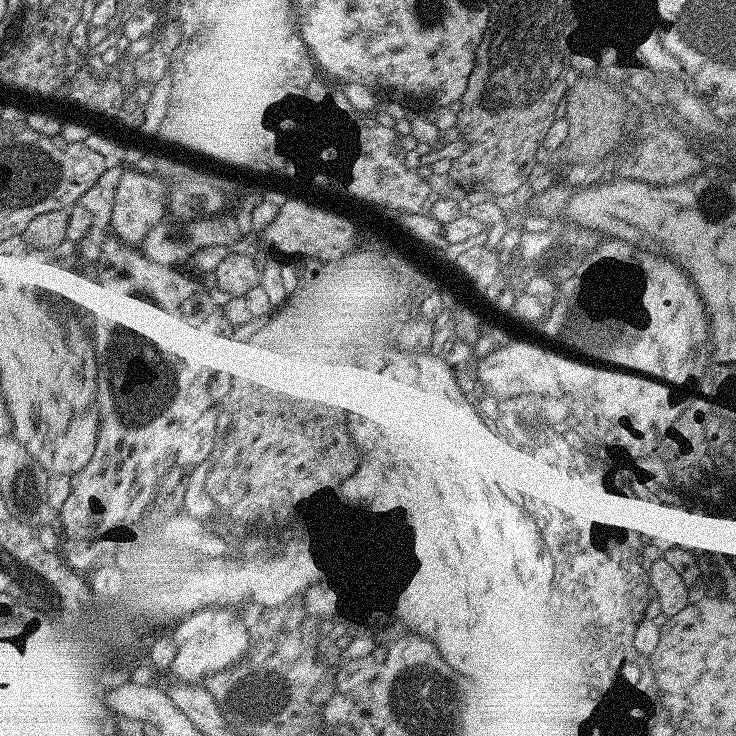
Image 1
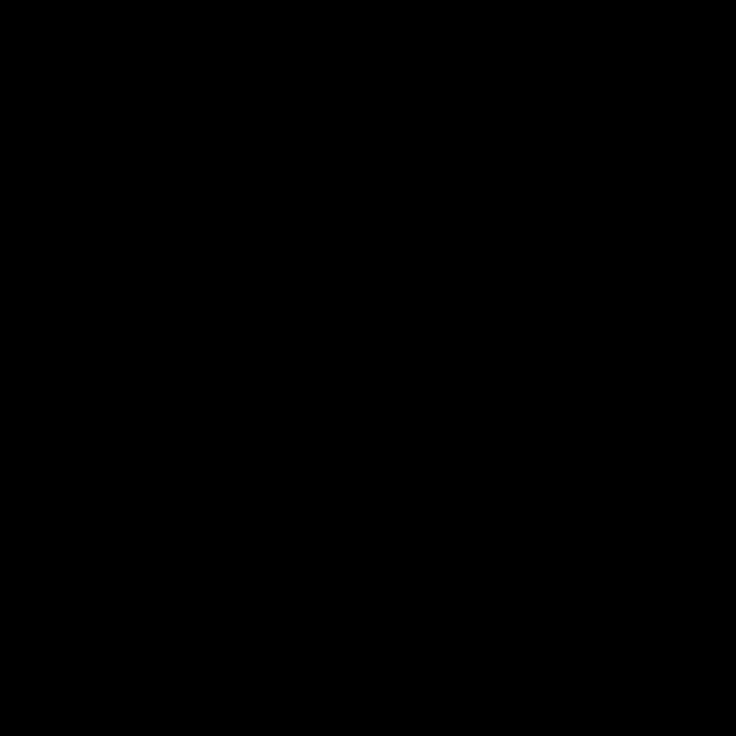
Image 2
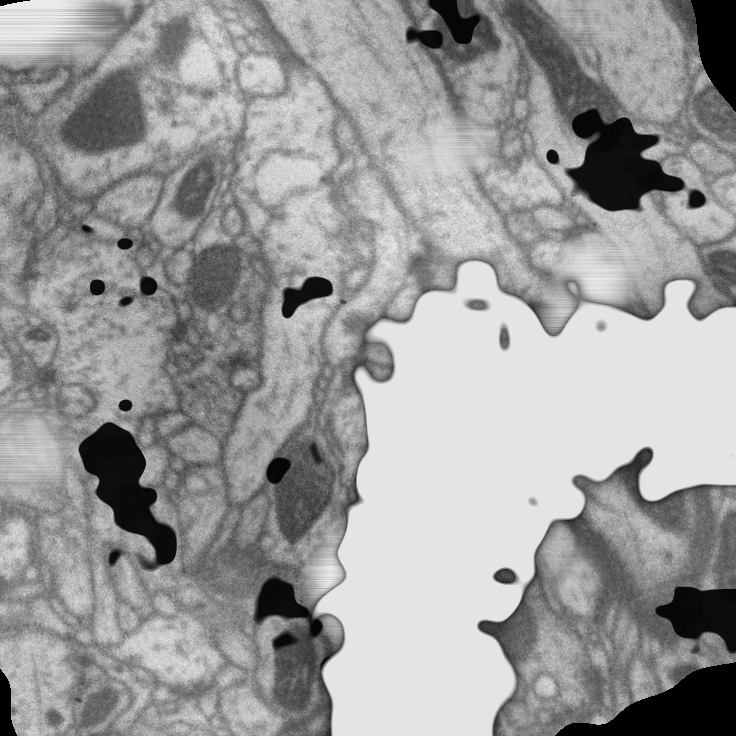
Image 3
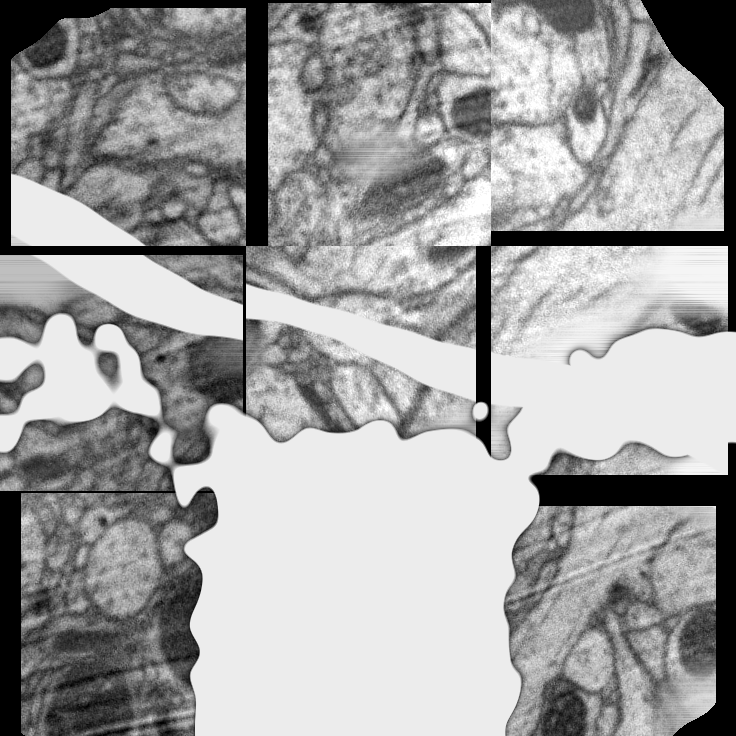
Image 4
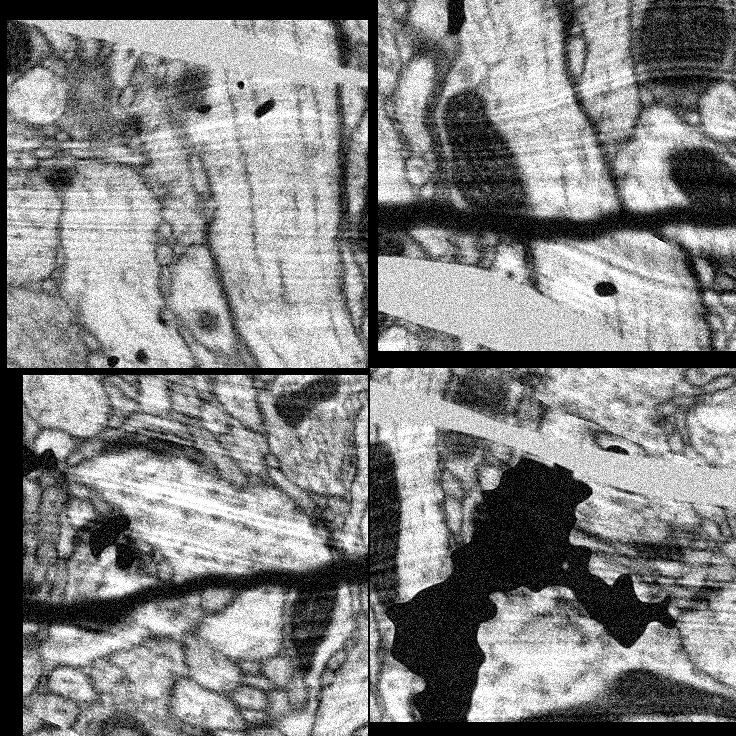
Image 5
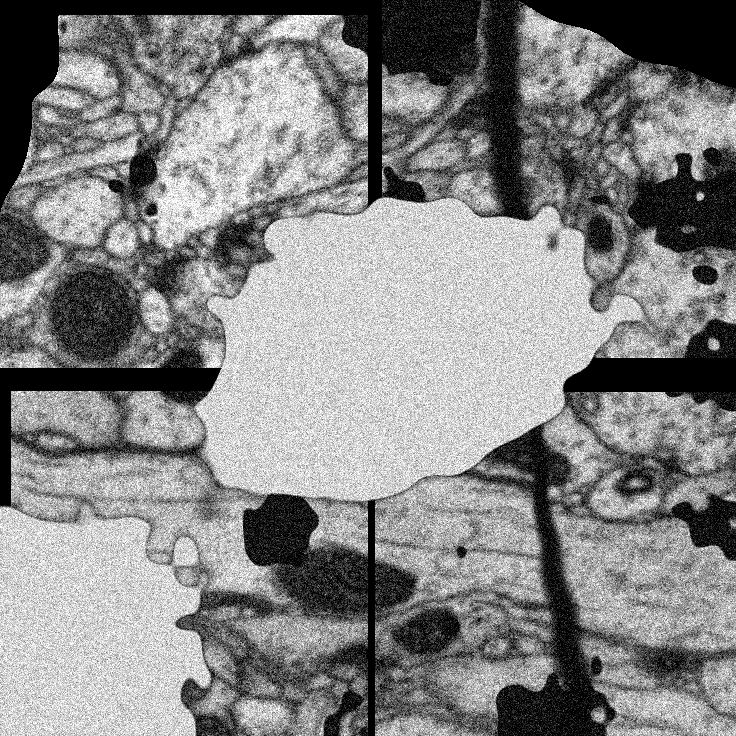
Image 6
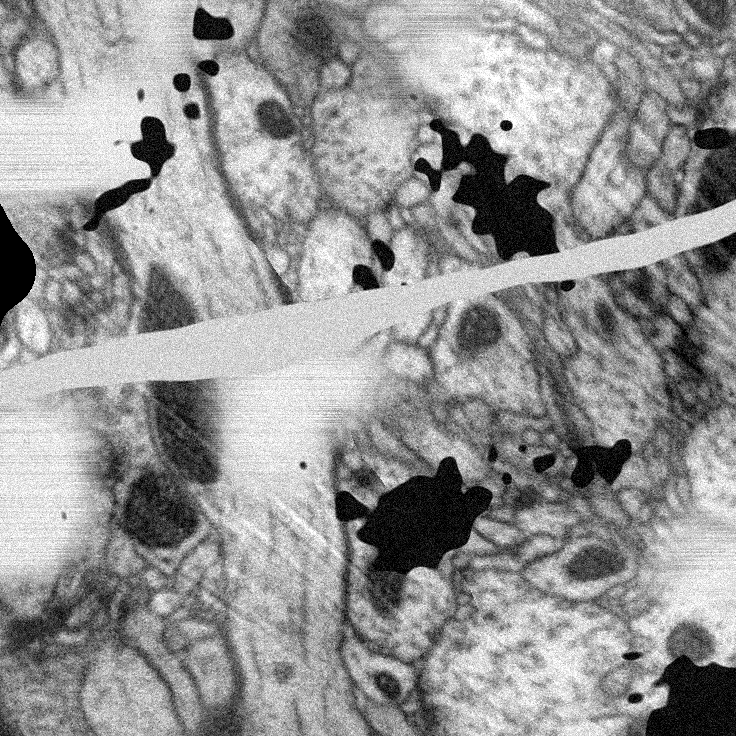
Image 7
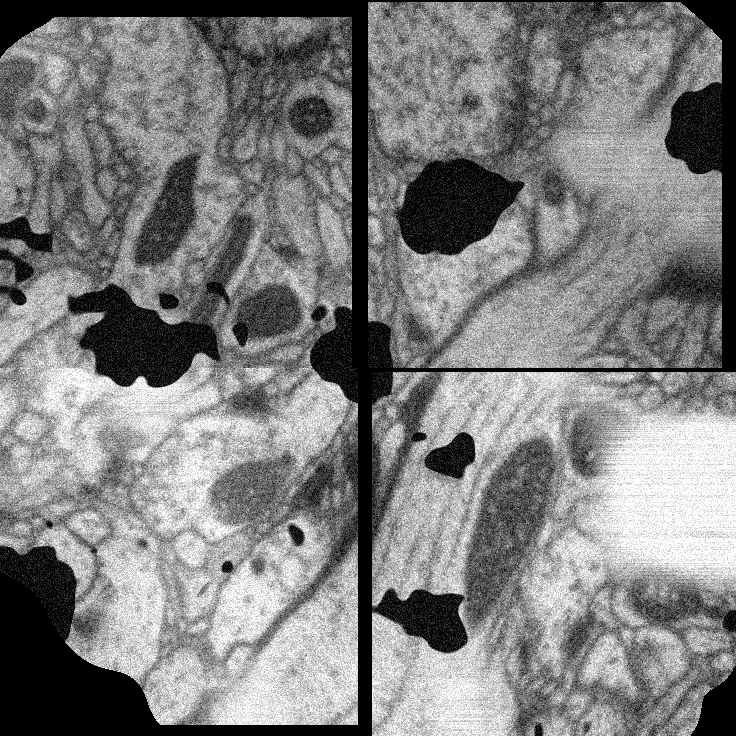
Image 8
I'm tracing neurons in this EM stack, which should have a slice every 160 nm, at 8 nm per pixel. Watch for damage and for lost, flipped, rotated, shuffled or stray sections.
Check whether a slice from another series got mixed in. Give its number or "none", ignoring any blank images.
1

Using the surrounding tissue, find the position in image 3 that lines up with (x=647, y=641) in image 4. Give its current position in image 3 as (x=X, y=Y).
(x=705, y=168)

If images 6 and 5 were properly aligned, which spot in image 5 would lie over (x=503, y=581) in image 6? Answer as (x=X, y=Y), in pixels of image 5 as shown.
(x=226, y=213)

